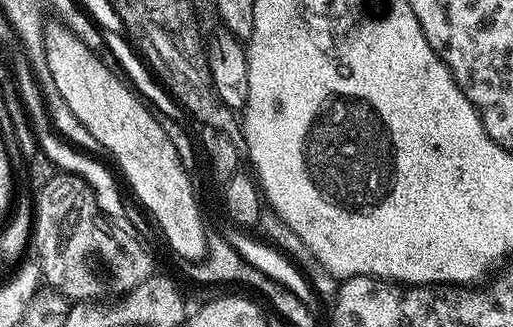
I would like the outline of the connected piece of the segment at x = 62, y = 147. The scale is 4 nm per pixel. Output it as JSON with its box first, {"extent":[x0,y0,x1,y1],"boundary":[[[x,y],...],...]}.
{"extent":[16,69,132,230],"boundary":[[[21,69],[21,77],[16,81],[16,86],[22,89],[22,98],[26,101],[26,110],[30,113],[30,122],[34,125],[34,134],[38,137],[38,146],[46,153],[45,161],[47,163],[55,162],[59,171],[68,174],[79,174],[91,188],[94,189],[94,195],[98,201],[101,210],[110,217],[110,221],[115,226],[130,230],[132,224],[130,218],[126,215],[126,206],[122,203],[122,194],[118,191],[118,186],[114,183],[114,178],[97,162],[97,157],[91,156],[89,153],[83,152],[81,149],[75,148],[61,137],[50,122],[49,112],[46,110],[46,102],[42,96],[42,90],[29,69]]]}

